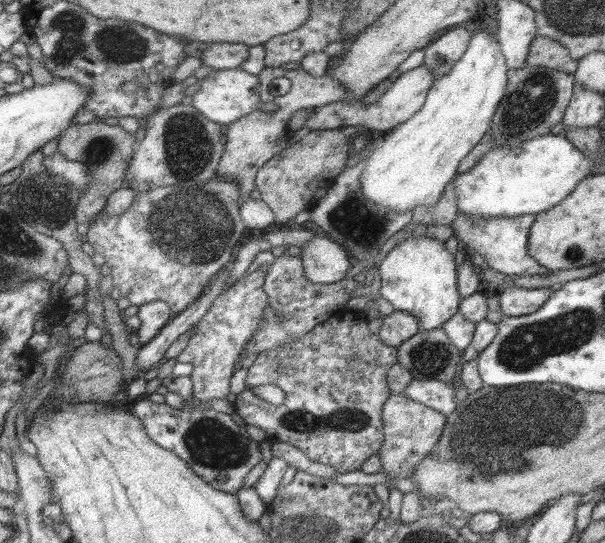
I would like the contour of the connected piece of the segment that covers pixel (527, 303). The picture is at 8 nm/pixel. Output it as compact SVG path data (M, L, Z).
M505 284L497 293L499 306L503 316L519 317L519 315L531 315L547 301L551 295L549 288L523 289Z

